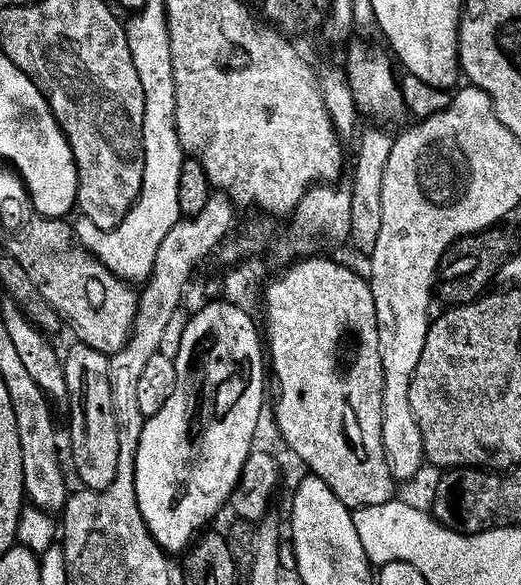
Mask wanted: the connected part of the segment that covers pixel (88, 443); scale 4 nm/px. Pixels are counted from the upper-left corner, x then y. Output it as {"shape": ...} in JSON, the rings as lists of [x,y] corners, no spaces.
{"shape":[[[73,344],[73,349],[63,354],[66,379],[66,406],[68,405],[68,445],[72,448],[72,469],[79,484],[86,489],[105,489],[114,483],[114,471],[118,471],[118,427],[114,423],[114,399],[110,399],[108,378],[109,354],[94,351],[94,347]]]}

